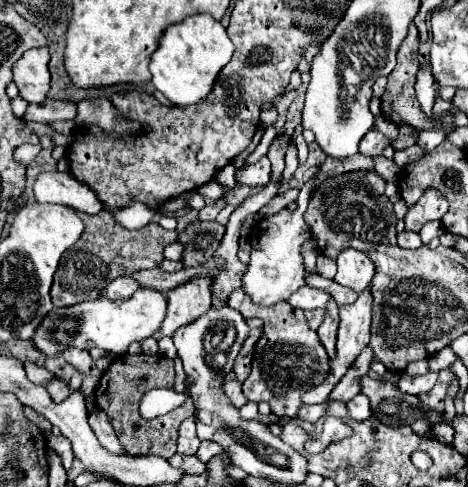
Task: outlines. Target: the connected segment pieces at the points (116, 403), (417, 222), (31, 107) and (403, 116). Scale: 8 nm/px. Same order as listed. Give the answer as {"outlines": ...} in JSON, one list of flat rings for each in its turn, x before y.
{"outlines":[[[138,354,138,356,118,356,108,370,102,374,100,384,94,392,96,406,108,414,110,424,114,426,114,432,130,456,144,456,144,454,156,454,156,456,166,456,170,458,176,454,176,440,178,440,178,426,182,420,194,416,192,410,192,400,186,400,178,410,172,410,164,418,154,418,154,420,144,420,138,414,138,404,142,396,152,390,152,388,172,388,174,384,174,364,172,360,156,354]],[[428,190,428,194,424,194,418,204,414,204,408,214,404,216,404,224,406,224,406,230,412,230,412,232,420,232,420,228,426,224,426,222,432,222,432,220,440,220,448,210,448,202,444,200,444,196,440,196,440,192,436,190]],[[46,98,42,104,28,104,24,118,28,122,54,122,54,120,74,120,76,104,50,100]],[[412,24,410,30,408,30,408,36,404,38,400,50,398,50,398,64,396,68,388,74,388,86,386,86,386,92,382,94,382,116,398,126,406,124,406,126,414,126,414,128,426,128,426,130,446,130,446,126,452,126,452,118,446,116,442,120,442,124,432,124,430,118,424,116,424,112,420,110,420,102,416,98,416,90,414,90,414,84,416,84,416,72,420,68,420,62,418,62,418,30,416,26]]]}

